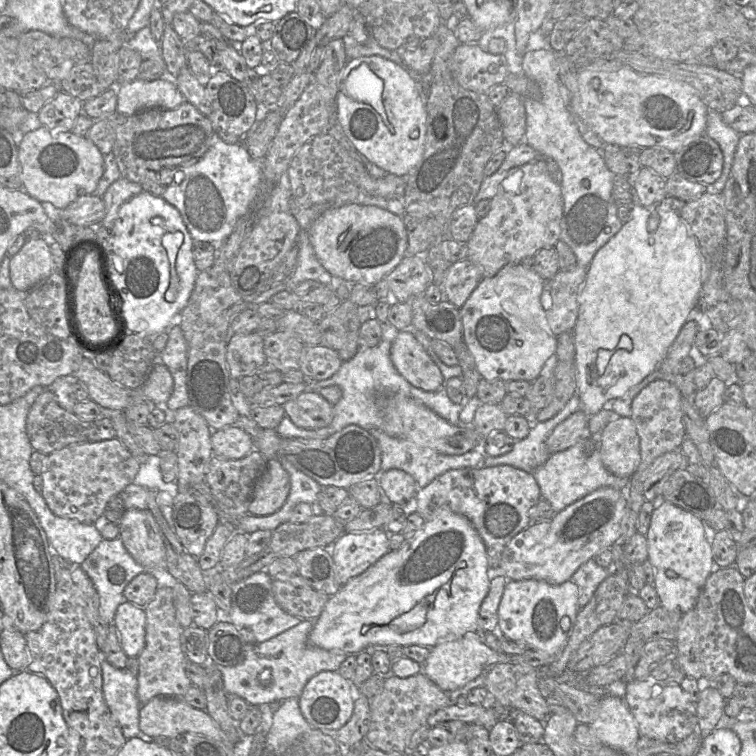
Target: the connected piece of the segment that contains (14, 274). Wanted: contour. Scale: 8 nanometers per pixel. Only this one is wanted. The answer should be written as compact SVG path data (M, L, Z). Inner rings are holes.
M40 236L26 240L22 248L10 258L10 280L20 291L29 291L52 274L49 242Z

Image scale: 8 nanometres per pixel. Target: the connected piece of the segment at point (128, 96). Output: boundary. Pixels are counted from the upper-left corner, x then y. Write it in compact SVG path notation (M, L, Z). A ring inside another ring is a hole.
M136 78L119 85L116 93L117 112L123 116L152 108L172 110L185 101L176 85L165 78L153 81Z

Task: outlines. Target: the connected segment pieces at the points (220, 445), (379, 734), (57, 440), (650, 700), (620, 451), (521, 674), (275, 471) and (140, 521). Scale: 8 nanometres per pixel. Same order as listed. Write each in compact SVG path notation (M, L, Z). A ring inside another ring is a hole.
M235 425L211 431L213 455L237 460L247 456L253 449L252 437Z
M422 671L407 678L399 678L391 673L386 676L381 691L371 699L366 741L370 746L386 753L406 752L412 735L427 724L429 716L451 704L447 692Z
M45 390L32 404L26 419L26 433L33 450L48 455L68 445L81 442L99 442L116 437L112 422L102 417L91 423L84 423L74 412L63 409L51 390Z
M634 678L626 683L623 700L635 718L640 736L677 744L697 730L697 703L690 701L681 685Z
M631 417L609 422L599 437L600 457L615 476L630 478L640 462L640 440Z
M496 663L486 674L485 688L491 693L497 703L508 710L521 710L539 721L549 716L548 702L539 687L540 669L527 663Z
M280 459L266 461L253 490L249 513L256 516L274 514L285 504L289 490L290 476Z
M126 509L119 533L126 550L145 571L168 571L162 532L149 509Z

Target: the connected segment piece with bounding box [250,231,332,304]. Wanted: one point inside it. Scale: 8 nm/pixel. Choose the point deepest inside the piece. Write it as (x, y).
(308, 267)

